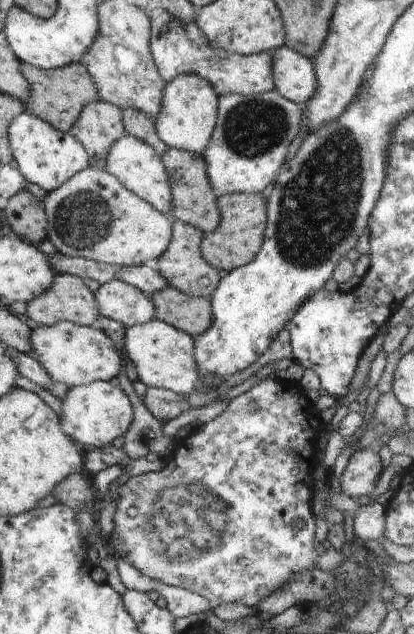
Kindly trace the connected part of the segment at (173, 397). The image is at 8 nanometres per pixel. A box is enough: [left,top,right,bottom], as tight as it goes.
[143,386,190,423]

